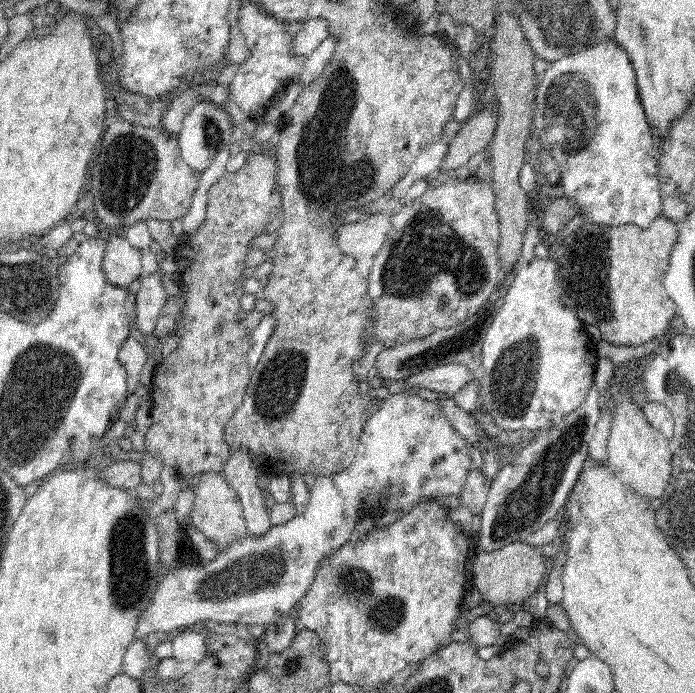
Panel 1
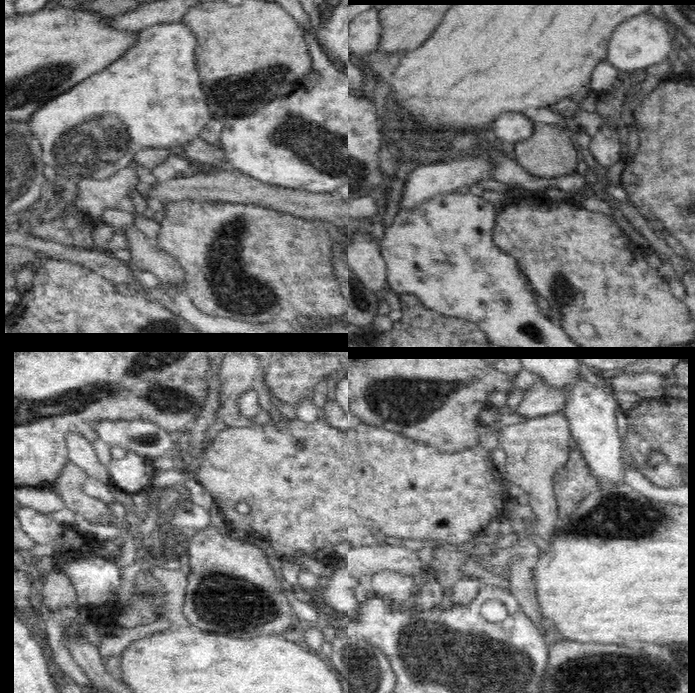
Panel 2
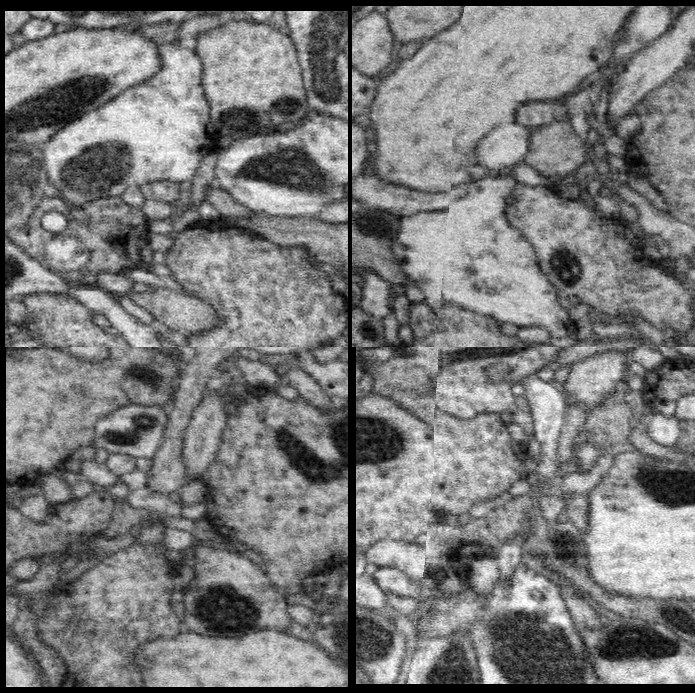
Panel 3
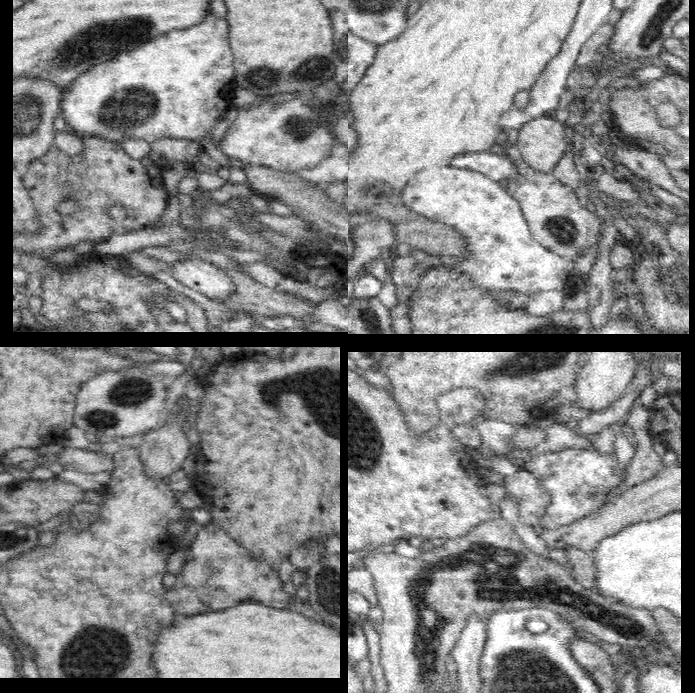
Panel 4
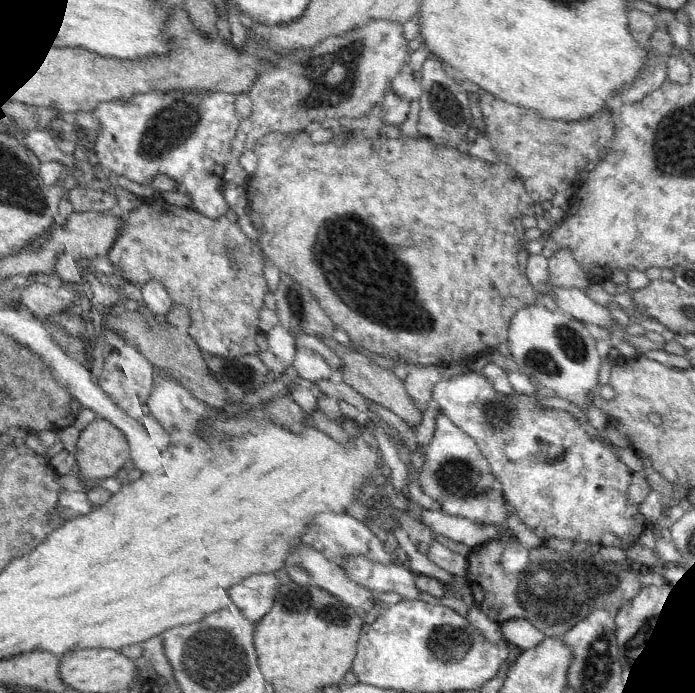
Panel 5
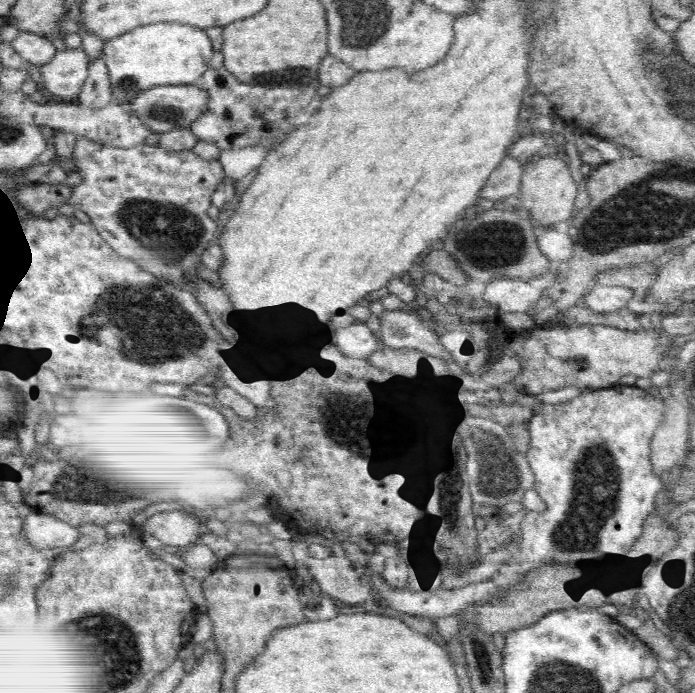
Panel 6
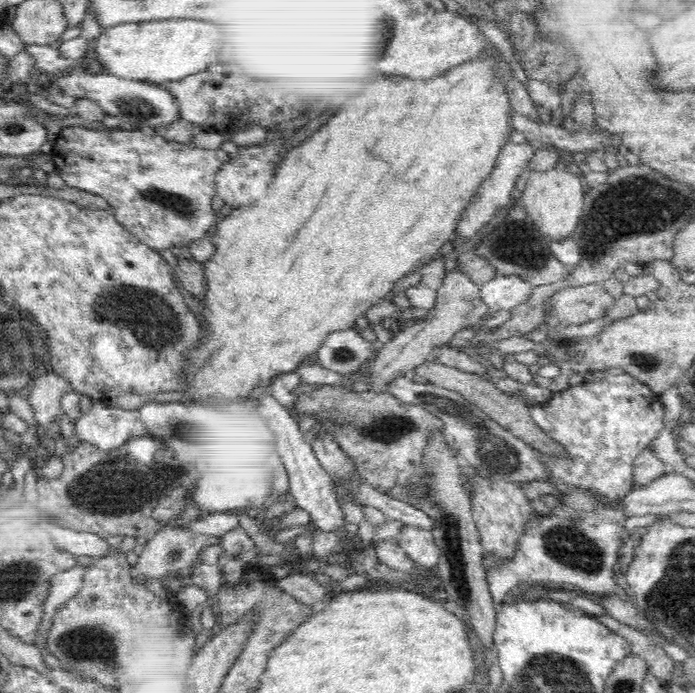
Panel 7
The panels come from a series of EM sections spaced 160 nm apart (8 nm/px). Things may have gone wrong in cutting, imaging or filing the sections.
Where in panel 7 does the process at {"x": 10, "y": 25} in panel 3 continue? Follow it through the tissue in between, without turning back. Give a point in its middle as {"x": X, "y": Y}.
{"x": 39, "y": 20}

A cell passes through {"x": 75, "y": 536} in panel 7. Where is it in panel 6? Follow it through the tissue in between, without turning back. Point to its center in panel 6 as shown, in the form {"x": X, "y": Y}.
{"x": 42, "y": 531}

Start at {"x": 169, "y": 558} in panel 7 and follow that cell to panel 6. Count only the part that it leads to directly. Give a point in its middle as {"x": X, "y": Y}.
{"x": 174, "y": 528}

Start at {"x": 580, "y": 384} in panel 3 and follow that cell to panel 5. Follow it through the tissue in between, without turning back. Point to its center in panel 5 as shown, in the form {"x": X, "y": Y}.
{"x": 85, "y": 233}

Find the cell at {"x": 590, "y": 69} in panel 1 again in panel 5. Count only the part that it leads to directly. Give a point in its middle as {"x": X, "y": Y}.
{"x": 414, "y": 646}

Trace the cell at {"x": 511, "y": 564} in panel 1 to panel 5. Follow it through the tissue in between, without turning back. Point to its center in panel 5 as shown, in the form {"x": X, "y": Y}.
{"x": 102, "y": 449}

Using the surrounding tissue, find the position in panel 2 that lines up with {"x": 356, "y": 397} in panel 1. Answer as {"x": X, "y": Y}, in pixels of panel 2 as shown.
{"x": 396, "y": 321}

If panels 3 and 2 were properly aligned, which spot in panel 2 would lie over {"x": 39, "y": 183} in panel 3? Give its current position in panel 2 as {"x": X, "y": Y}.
{"x": 41, "y": 148}

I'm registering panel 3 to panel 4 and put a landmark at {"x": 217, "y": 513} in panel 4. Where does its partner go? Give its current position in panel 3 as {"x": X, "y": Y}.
{"x": 231, "y": 542}

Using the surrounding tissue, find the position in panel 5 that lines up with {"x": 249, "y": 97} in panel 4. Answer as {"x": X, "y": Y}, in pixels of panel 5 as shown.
{"x": 360, "y": 602}

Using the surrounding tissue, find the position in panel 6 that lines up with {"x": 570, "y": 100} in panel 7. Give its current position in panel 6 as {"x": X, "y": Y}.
{"x": 564, "y": 99}

